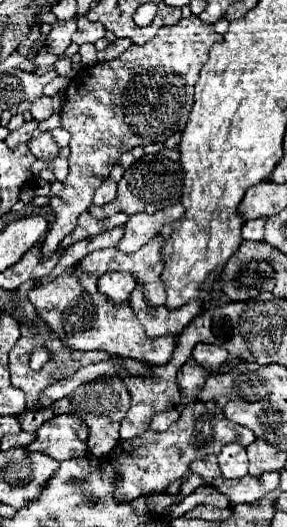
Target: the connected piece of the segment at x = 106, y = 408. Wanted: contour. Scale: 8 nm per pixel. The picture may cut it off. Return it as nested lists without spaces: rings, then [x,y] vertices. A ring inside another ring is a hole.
[[[117,375],[113,377],[113,381],[101,381],[103,377],[97,377],[97,379],[99,379],[97,387],[95,387],[95,383],[89,383],[85,387],[75,389],[71,397],[65,397],[65,399],[57,401],[55,405],[47,407],[47,409],[21,413],[19,415],[21,429],[23,431],[37,431],[51,417],[61,415],[61,413],[73,413],[73,415],[79,415],[89,425],[89,433],[91,433],[89,453],[95,455],[95,457],[107,457],[111,453],[111,449],[119,443],[119,425],[121,425],[121,419],[125,417],[125,413],[129,409],[129,393],[123,385],[123,379],[117,377]]]

